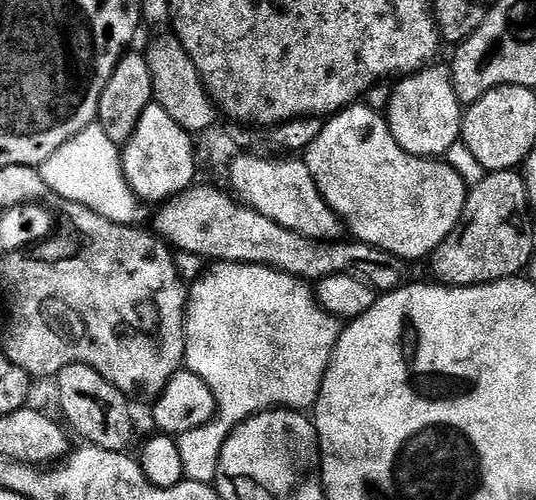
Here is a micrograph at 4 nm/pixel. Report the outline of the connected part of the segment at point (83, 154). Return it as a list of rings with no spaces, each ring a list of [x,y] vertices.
[[[94,125],[75,133],[75,137],[71,137],[71,141],[59,145],[59,149],[55,149],[55,153],[51,153],[51,157],[47,157],[47,161],[41,164],[39,170],[47,189],[54,196],[58,195],[58,200],[83,205],[87,209],[99,213],[99,217],[107,217],[107,221],[119,225],[131,227],[148,224],[148,219],[149,222],[151,219],[150,208],[142,203],[141,198],[127,185],[121,164],[121,153],[122,148],[119,144],[111,141],[111,137],[107,137],[107,133],[103,133],[101,126]]]

